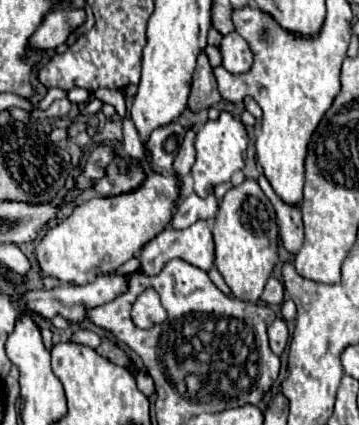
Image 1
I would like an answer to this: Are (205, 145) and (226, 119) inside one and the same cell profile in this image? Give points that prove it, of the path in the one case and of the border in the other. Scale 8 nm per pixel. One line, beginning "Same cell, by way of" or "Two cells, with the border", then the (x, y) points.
Same cell, by way of (215, 131)

